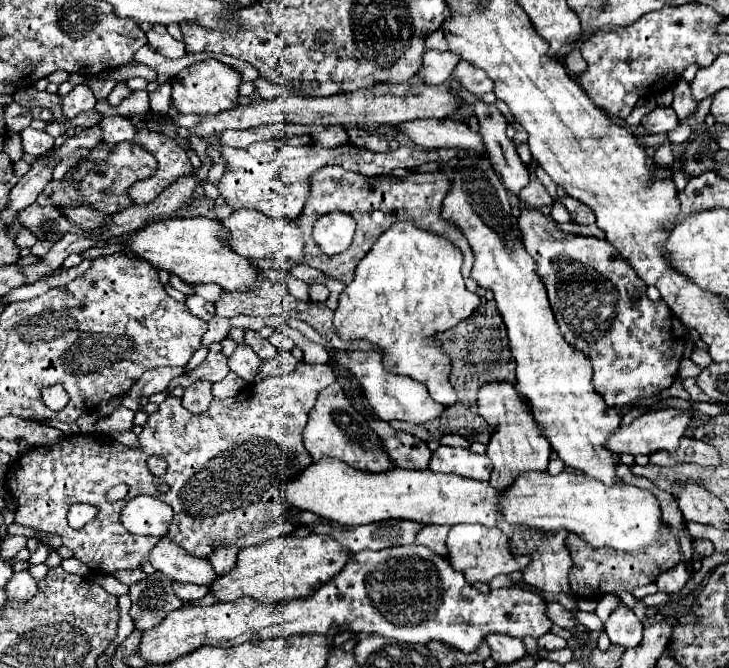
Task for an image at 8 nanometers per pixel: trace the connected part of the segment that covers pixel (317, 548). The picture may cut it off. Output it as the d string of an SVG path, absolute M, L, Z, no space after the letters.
M309 533L307 537L275 537L265 543L253 545L239 549L237 553L237 563L231 573L221 575L213 581L213 587L209 587L211 595L219 603L229 603L239 597L251 597L257 599L259 603L277 603L277 601L289 601L289 599L299 599L299 597L309 597L313 595L321 585L331 581L349 561L349 551L341 547L331 535L315 535Z

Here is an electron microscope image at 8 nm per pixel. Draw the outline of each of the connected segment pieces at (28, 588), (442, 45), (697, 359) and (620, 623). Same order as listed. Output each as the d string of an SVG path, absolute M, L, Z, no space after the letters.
M25 569L25 571L15 573L5 589L7 589L9 599L15 599L15 601L23 603L37 593L37 581L31 577L29 569Z
M439 29L439 31L435 31L435 33L431 33L431 35L425 39L425 45L427 45L427 49L439 49L439 51L447 51L445 35L443 35L443 31L441 31L441 29Z
M695 349L695 351L693 351L693 355L691 355L691 361L693 361L697 367L701 367L701 369L713 363L711 355L709 355L705 349Z
M619 603L617 609L613 609L613 613L609 615L609 619L605 623L605 633L609 635L611 643L617 643L617 645L623 645L629 649L629 647L639 645L643 625L625 603Z

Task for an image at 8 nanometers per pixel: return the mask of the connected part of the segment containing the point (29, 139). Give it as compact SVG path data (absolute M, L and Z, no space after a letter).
M23 129L21 133L21 143L23 143L23 151L31 153L35 157L45 155L45 151L51 151L51 147L55 145L55 139L49 137L45 131L37 131L37 129Z

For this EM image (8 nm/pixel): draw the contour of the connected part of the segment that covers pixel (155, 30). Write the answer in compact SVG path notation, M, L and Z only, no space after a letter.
M153 25L153 27L147 31L147 39L149 39L149 47L151 47L155 53L167 57L167 59L179 59L179 57L185 55L185 45L183 45L183 41L173 39L173 37L167 33L165 25Z

